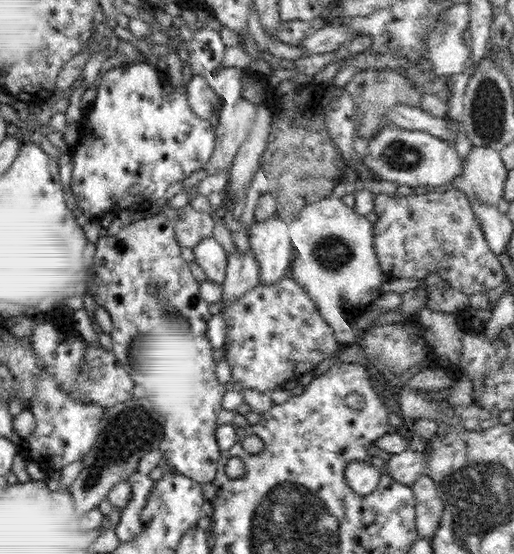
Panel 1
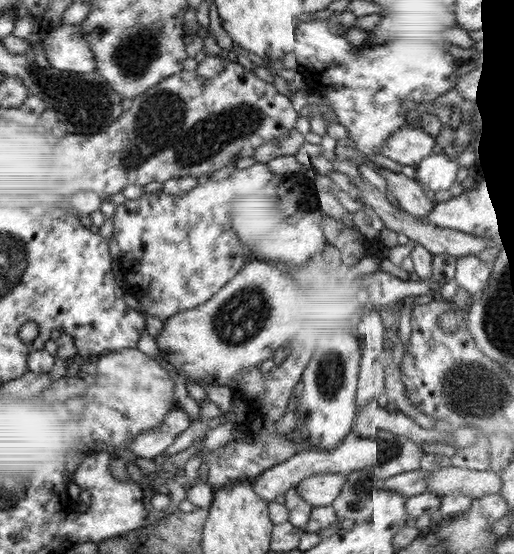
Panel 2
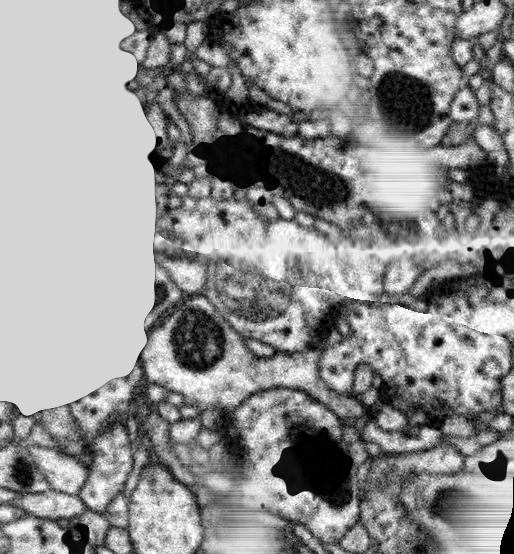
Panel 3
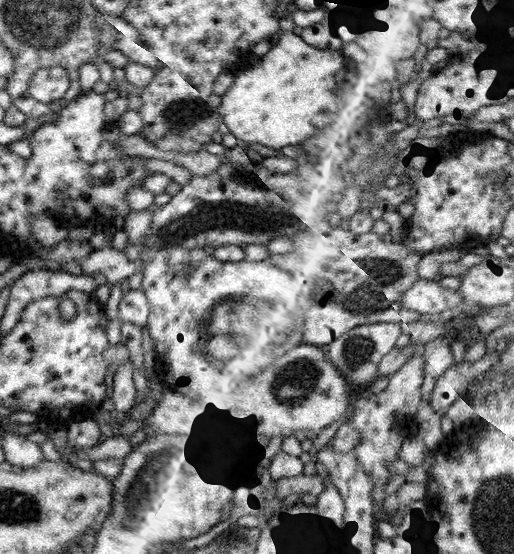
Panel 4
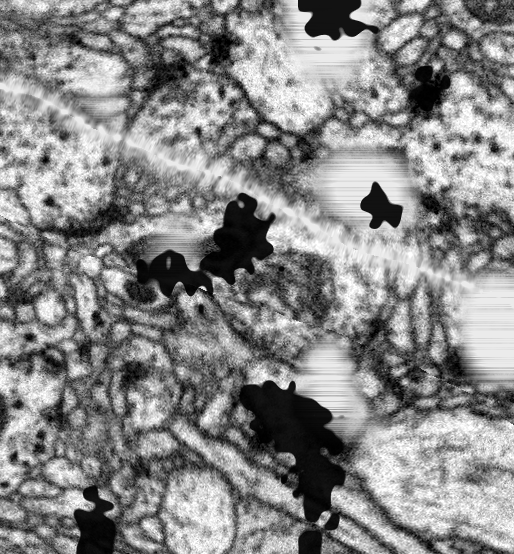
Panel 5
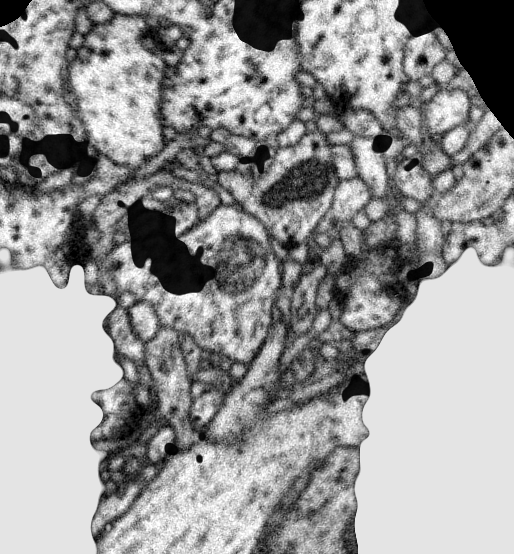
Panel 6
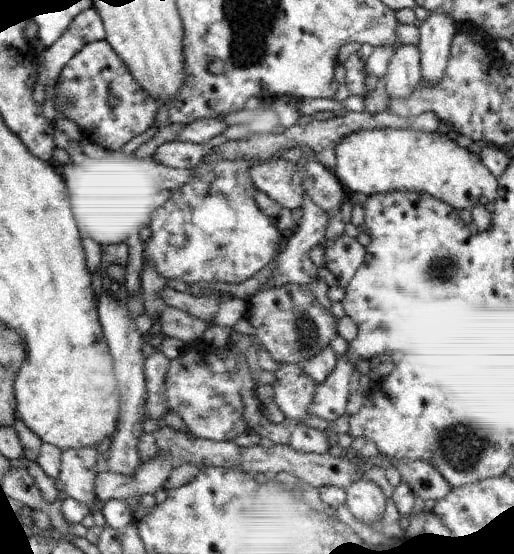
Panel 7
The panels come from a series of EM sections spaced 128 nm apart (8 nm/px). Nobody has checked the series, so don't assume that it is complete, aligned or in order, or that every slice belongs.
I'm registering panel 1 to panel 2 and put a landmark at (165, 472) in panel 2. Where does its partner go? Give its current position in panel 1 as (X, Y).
(488, 327)

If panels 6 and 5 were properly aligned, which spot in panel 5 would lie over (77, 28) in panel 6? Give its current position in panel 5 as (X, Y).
(278, 15)

